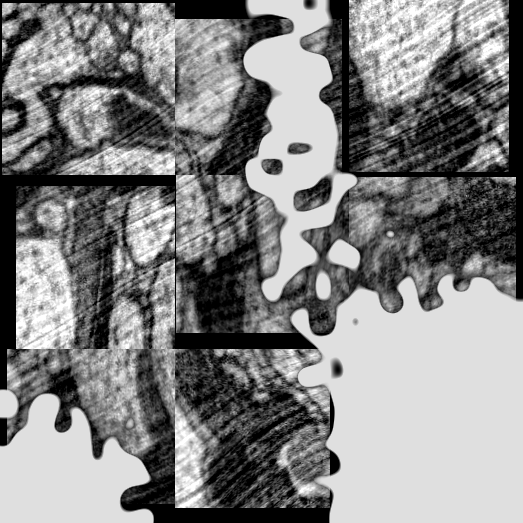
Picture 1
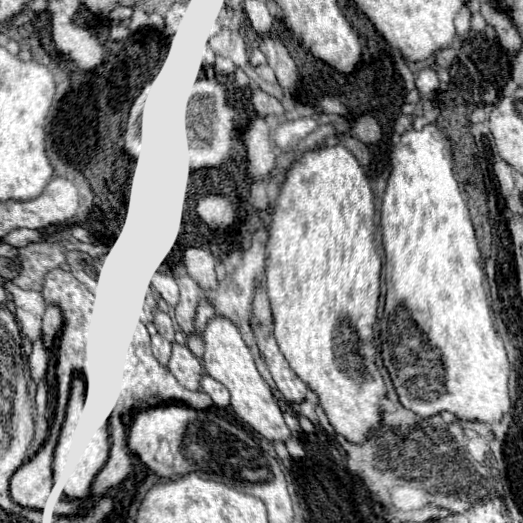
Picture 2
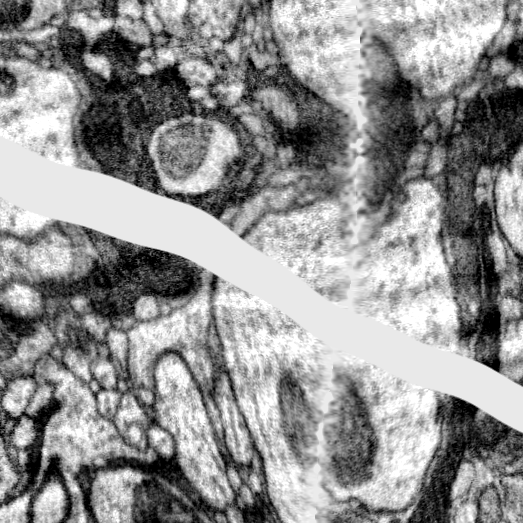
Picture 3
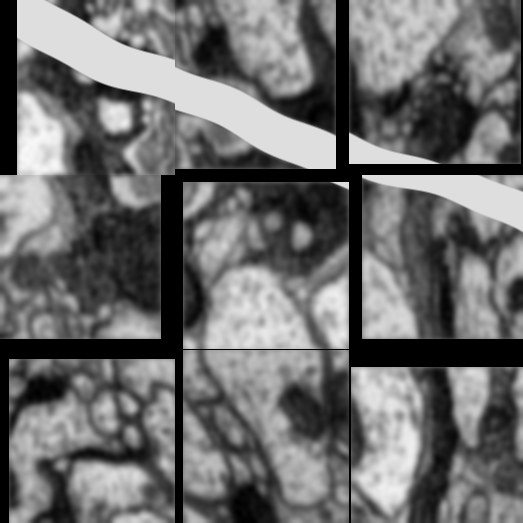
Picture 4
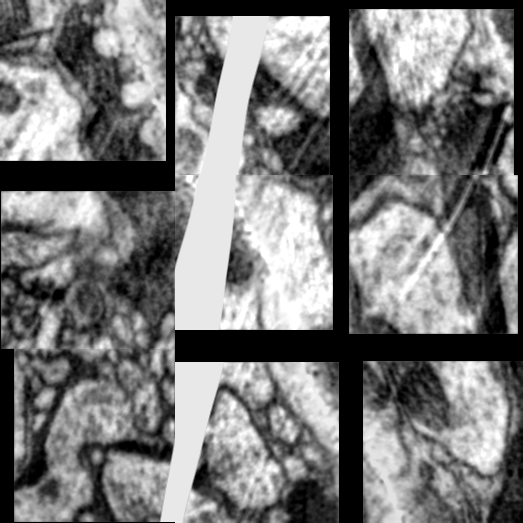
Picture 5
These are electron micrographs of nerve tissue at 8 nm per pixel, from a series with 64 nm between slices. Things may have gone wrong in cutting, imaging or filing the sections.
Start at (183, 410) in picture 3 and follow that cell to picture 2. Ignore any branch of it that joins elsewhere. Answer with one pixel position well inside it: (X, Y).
(229, 362)

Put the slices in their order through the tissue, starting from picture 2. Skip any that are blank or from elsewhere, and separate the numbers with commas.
2, 3, 1, 5, 4

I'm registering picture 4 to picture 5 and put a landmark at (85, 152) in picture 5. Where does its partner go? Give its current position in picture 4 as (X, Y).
(65, 172)

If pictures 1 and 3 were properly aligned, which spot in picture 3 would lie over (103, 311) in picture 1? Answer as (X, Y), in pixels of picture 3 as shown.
(491, 299)

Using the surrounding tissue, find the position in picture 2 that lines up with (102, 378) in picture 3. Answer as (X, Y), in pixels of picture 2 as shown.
(156, 321)

